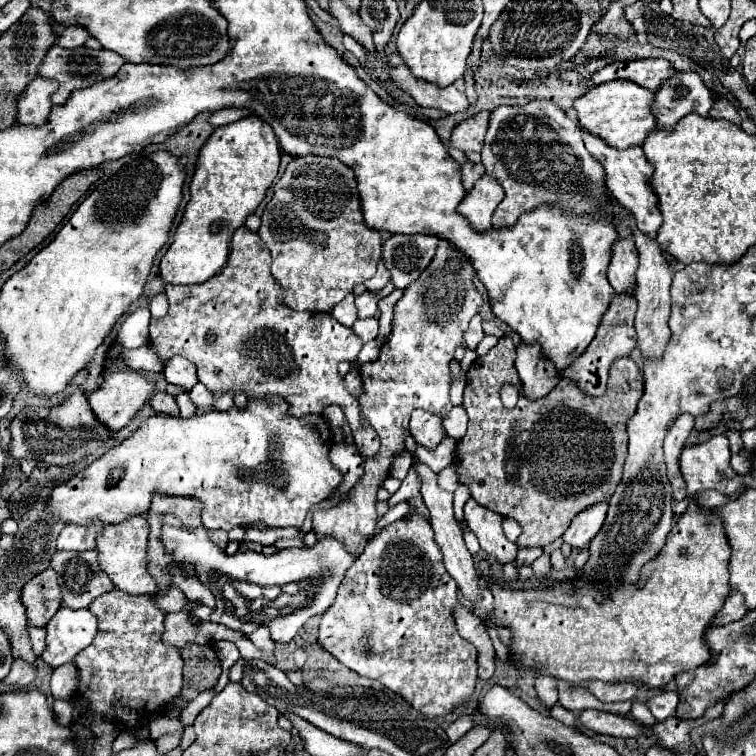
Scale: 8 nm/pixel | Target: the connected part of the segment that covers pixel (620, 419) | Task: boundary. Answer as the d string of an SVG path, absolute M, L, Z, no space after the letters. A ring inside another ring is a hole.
M503 337L503 339L499 339L499 343L497 343L487 355L475 359L475 363L473 363L473 365L469 367L469 371L467 371L467 377L469 377L469 379L467 379L467 387L465 387L465 395L463 395L463 407L465 407L467 415L469 415L469 429L467 429L465 437L457 443L457 457L459 457L457 473L459 473L459 481L465 483L465 485L469 485L471 497L473 497L479 505L483 505L483 507L487 507L487 509L491 509L491 511L495 511L495 513L499 513L499 515L503 515L503 517L513 517L513 519L521 525L523 533L521 533L519 539L517 539L517 547L545 547L545 545L549 545L551 541L559 539L559 537L565 533L565 529L569 527L571 519L573 519L577 513L585 511L587 507L591 507L591 505L595 505L595 503L601 503L601 501L609 501L609 499L611 499L611 495L613 495L617 483L621 481L623 463L625 463L625 457L627 457L627 421L635 415L637 403L639 403L641 395L643 395L643 375L641 375L641 371L639 371L639 367L637 367L635 361L631 361L629 357L625 357L625 359L617 359L617 363L613 363L613 367L611 367L611 371L609 371L609 381L607 381L607 393L605 393L603 397L589 397L589 395L577 391L575 383L561 379L561 381L557 383L557 387L555 387L545 399L529 401L529 399L523 397L523 389L519 377L517 377L517 369L515 369L515 345L513 345L511 337ZM515 383L518 383L517 386L520 388L519 401L517 401L517 405L515 405L515 409L505 409L505 407L501 405L499 389L501 389L503 385L513 385L513 387L515 387Z

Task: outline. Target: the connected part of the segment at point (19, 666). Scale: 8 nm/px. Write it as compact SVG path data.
M13 661L13 667L11 667L11 673L3 679L5 685L9 687L15 687L15 689L23 689L23 687L29 687L35 679L35 669L29 667L27 663L17 663Z

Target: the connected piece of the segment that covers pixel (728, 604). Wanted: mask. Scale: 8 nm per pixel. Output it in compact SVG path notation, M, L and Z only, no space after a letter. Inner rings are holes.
M731 593L731 595L727 595L727 599L725 599L723 607L719 609L719 613L713 617L713 625L727 625L727 623L739 621L745 613L747 613L747 609L743 605L741 595Z

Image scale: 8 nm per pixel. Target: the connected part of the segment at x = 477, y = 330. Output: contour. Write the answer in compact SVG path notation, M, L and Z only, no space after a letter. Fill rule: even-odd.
M475 315L475 317L471 319L471 323L469 323L469 331L465 333L465 345L467 345L469 349L475 349L475 347L479 345L479 341L485 337L481 321L483 321L481 315Z

